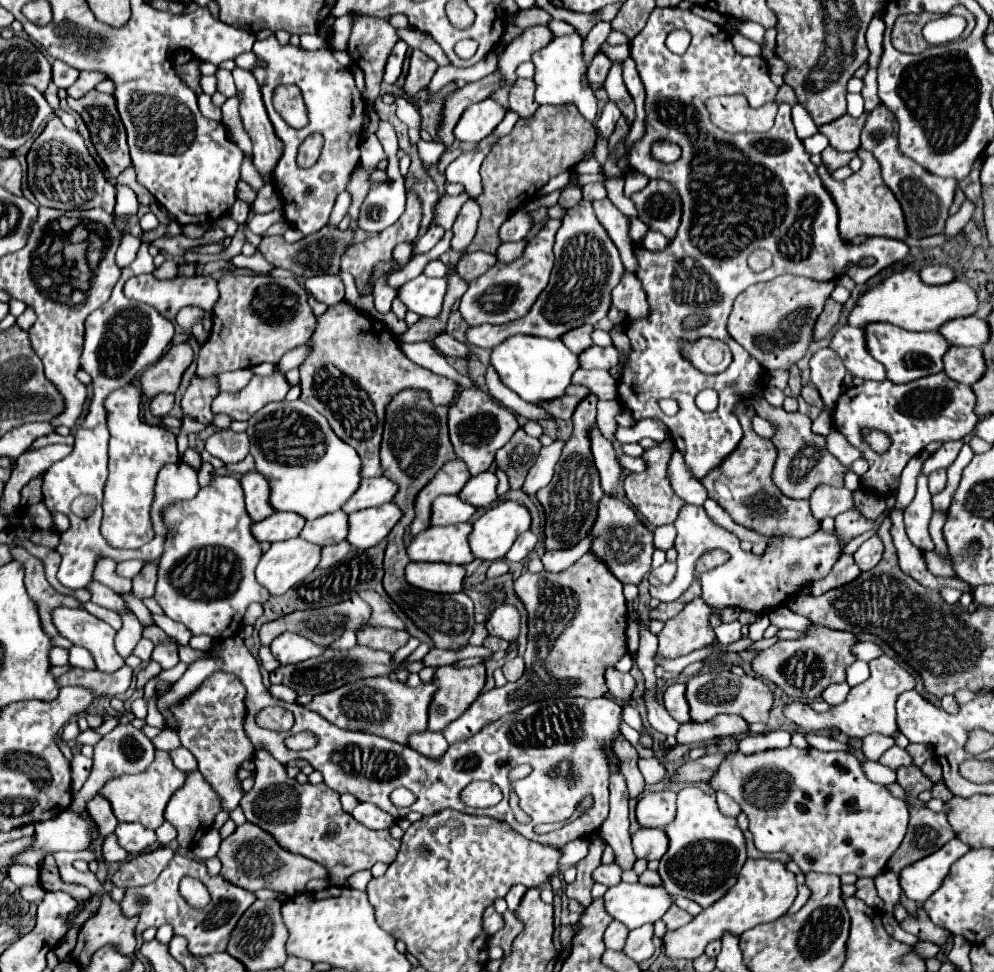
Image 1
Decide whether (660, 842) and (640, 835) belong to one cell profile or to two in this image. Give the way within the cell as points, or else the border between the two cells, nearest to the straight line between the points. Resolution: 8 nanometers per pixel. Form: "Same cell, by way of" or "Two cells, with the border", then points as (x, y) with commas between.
Same cell, by way of (650, 838)

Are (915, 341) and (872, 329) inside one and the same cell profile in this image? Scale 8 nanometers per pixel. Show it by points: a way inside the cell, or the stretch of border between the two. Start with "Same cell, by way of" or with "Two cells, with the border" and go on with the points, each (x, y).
Same cell, by way of (893, 335)

